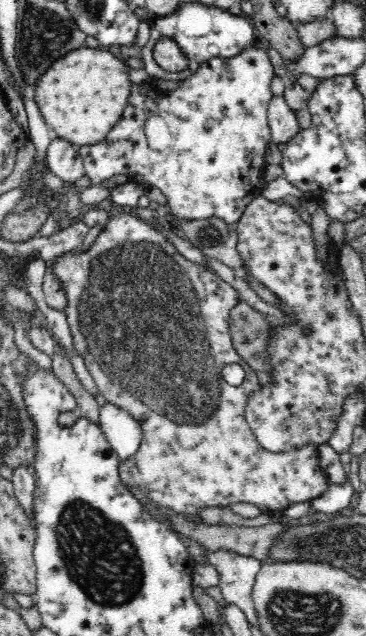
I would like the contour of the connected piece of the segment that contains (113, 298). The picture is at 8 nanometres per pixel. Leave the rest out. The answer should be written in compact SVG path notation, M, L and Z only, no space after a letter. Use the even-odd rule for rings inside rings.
M125 213L119 215L110 214L110 218L108 225L104 230L102 229L102 233L100 233L98 240L89 252L75 254L74 251L70 251L56 257L58 261L54 265L54 272L59 275L59 279L63 282L68 293L68 305L66 305L63 311L69 321L69 328L73 336L73 345L83 356L86 367L92 378L94 378L97 389L104 394L106 401L110 401L110 403L125 409L135 420L138 420L142 432L144 432L144 441L142 441L140 449L131 458L122 460L119 463L119 476L126 489L142 493L157 508L161 507L165 511L171 511L173 515L181 515L185 521L195 521L199 517L200 509L206 509L206 507L230 508L230 505L234 505L234 503L249 503L250 505L255 505L261 513L268 514L273 511L284 511L292 504L297 504L301 501L311 501L320 497L331 483L326 472L324 472L324 468L320 465L319 445L314 442L306 442L301 446L294 446L281 452L271 452L263 448L258 443L258 440L256 440L250 424L246 421L245 409L250 395L263 387L258 380L258 372L252 366L248 365L246 360L242 359L242 356L238 354L236 349L230 347L231 341L228 341L228 353L232 355L232 361L241 365L246 375L242 385L232 387L232 385L229 385L223 379L223 375L220 375L220 367L216 367L216 361L214 361L214 357L210 353L212 345L210 345L208 339L212 339L212 337L208 337L208 333L210 333L208 327L210 327L210 323L216 323L218 325L218 329L216 329L218 331L218 339L220 341L222 339L231 339L231 334L229 333L229 313L238 303L243 302L240 293L232 285L228 285L226 281L223 281L210 268L186 259L168 242L166 236L160 234L153 225ZM202 305L210 305L210 315L202 313L202 309L204 309Z

